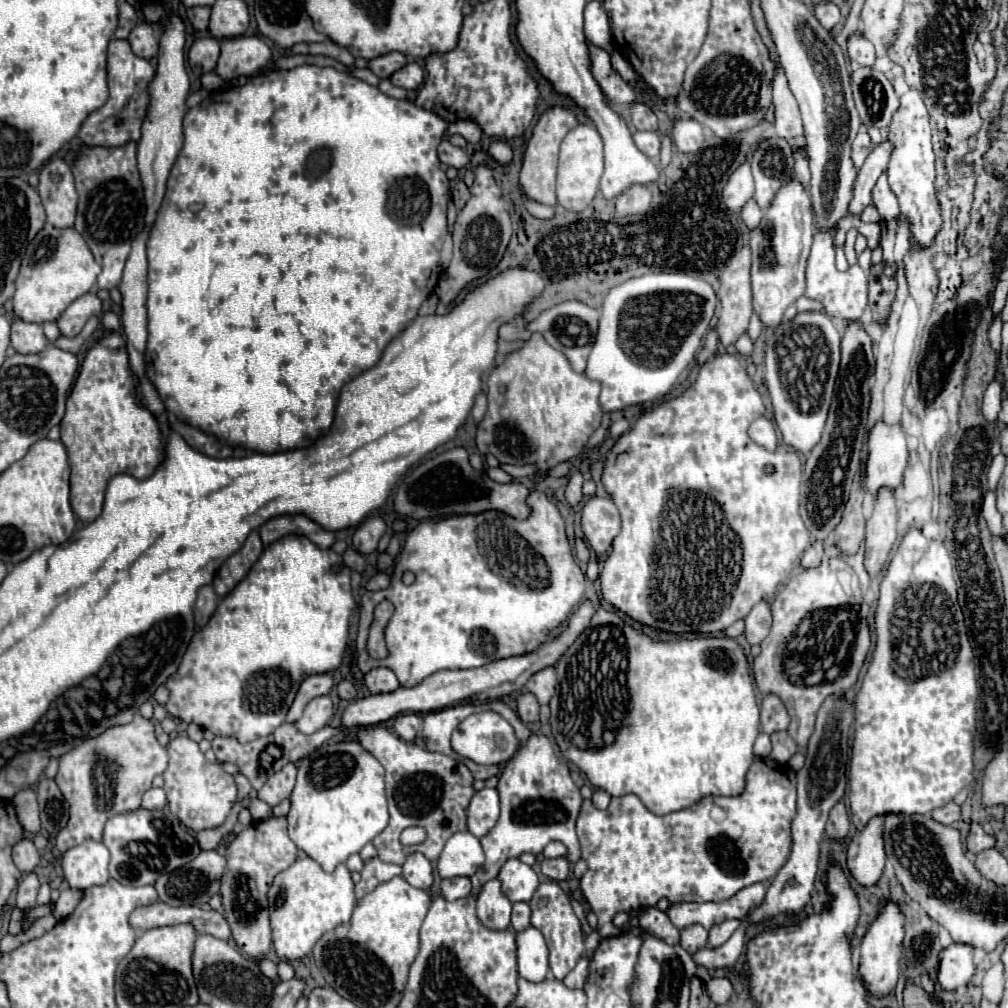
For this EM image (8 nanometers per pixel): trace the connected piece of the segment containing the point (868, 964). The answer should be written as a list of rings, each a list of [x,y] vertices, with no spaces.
[[[887,900],[873,924],[869,926],[867,934],[863,936],[861,950],[859,950],[859,974],[871,994],[889,994],[893,992],[899,972],[901,972],[901,942],[905,938],[905,914],[903,904]]]

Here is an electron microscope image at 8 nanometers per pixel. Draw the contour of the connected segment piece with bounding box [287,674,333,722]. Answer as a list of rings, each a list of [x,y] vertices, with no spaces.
[[[313,674],[313,676],[305,678],[305,682],[301,684],[301,688],[297,692],[293,706],[287,712],[287,722],[295,722],[297,718],[301,718],[305,704],[317,696],[329,694],[331,688],[333,688],[333,676],[331,674]]]

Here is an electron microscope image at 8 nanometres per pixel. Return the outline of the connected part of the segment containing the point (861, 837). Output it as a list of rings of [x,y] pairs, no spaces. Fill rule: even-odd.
[[[885,816],[871,818],[869,824],[857,832],[847,846],[847,868],[863,886],[877,884],[885,866],[883,818]]]

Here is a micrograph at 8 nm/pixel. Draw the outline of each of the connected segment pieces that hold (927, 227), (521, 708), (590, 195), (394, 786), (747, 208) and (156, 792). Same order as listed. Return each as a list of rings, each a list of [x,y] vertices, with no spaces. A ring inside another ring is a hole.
[[[909,88],[909,92],[901,96],[901,106],[889,126],[889,138],[895,142],[895,150],[887,170],[889,186],[899,198],[901,214],[909,224],[911,234],[921,246],[927,246],[941,228],[941,214],[939,202],[935,198],[935,154],[931,148],[929,112],[919,90]]]
[[[527,690],[517,698],[517,712],[519,718],[527,724],[531,722],[539,722],[539,702],[537,698],[533,698],[533,694],[529,694]]]
[[[579,124],[565,136],[561,144],[557,172],[557,202],[569,212],[585,210],[599,190],[601,174],[603,174],[603,140],[595,126]]]
[[[367,726],[357,732],[357,742],[369,754],[373,754],[385,768],[385,788],[389,802],[389,826],[373,840],[377,856],[383,862],[403,864],[411,852],[421,852],[429,860],[437,860],[445,840],[461,830],[467,830],[465,808],[469,806],[475,790],[473,776],[465,764],[457,762],[451,756],[429,752],[413,742],[401,740],[395,732],[385,726]],[[419,826],[427,832],[427,838],[415,846],[403,846],[399,836],[405,828]]]
[[[749,200],[749,202],[741,208],[739,214],[741,214],[743,222],[747,224],[747,228],[755,228],[755,226],[759,224],[759,220],[761,220],[761,208],[757,206],[755,200]]]
[[[149,788],[143,794],[143,804],[141,806],[147,808],[147,810],[161,810],[165,804],[167,804],[167,798],[165,798],[163,788]]]

